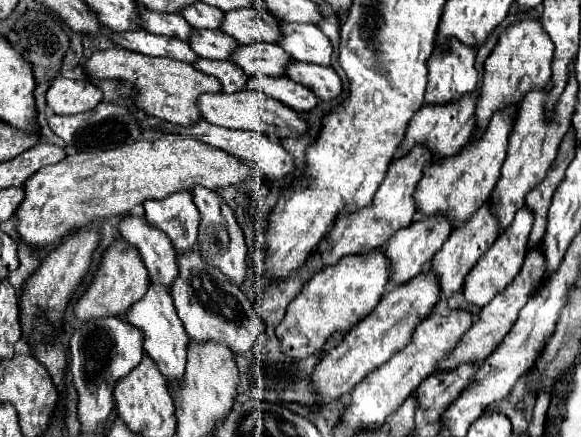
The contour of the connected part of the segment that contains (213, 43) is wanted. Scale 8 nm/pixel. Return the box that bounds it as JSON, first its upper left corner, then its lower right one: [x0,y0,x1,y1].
[189,29,239,59]

